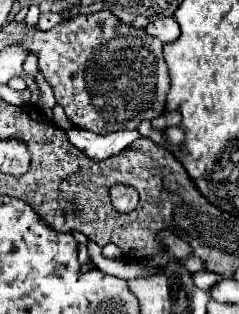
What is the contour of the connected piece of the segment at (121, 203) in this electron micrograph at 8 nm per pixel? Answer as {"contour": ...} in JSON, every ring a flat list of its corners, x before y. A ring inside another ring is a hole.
{"contour":[[113,185,111,187,111,201,113,201,113,207,121,213,127,213,127,211,133,211,137,207,137,201,139,201,139,195,133,187,127,187,127,185]]}

